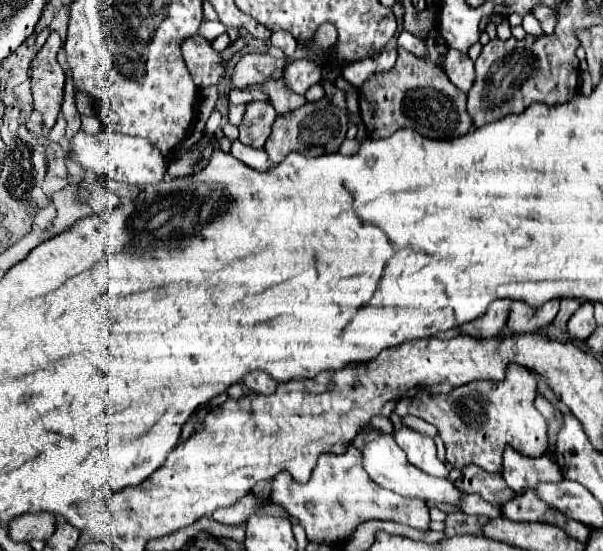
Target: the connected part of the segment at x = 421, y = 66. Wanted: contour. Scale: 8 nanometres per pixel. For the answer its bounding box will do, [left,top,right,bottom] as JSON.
[359,49,471,139]

